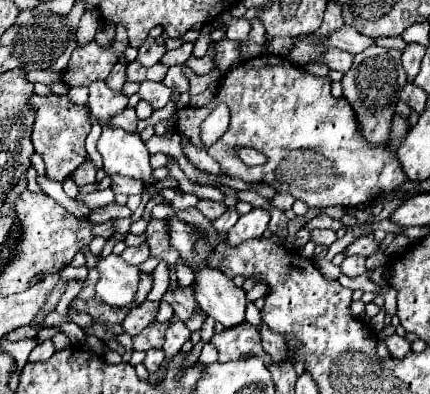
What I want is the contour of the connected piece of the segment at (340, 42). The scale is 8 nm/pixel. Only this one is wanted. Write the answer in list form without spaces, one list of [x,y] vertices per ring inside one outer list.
[[[344,26],[344,28],[340,28],[336,34],[330,36],[328,48],[330,48],[330,46],[332,46],[332,48],[348,50],[350,54],[358,54],[358,52],[374,46],[374,40],[362,36],[362,34],[356,32],[352,26]]]

